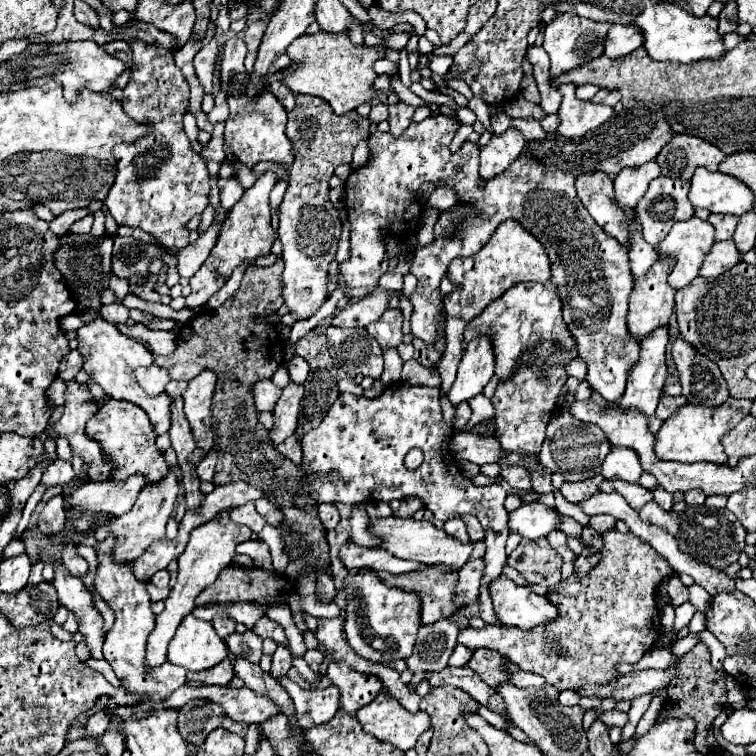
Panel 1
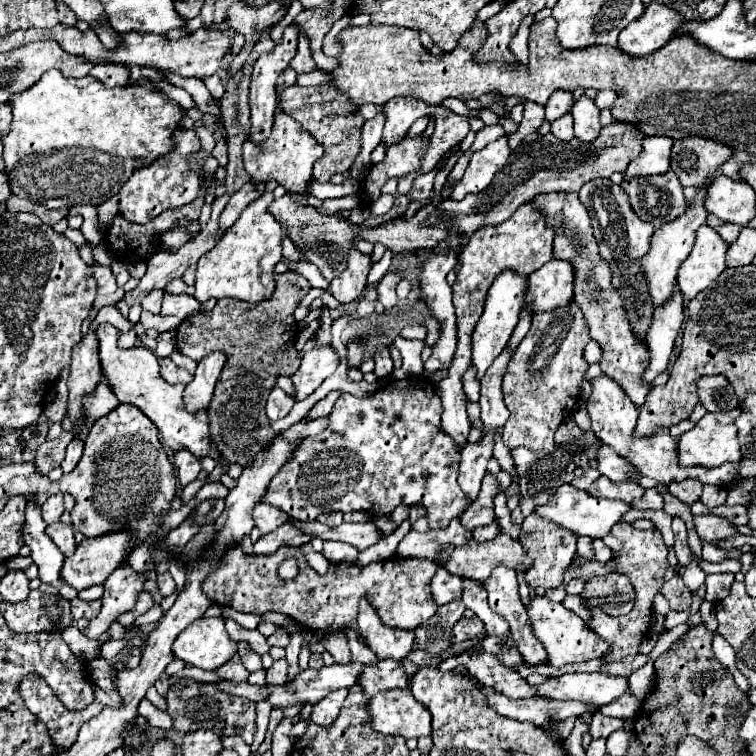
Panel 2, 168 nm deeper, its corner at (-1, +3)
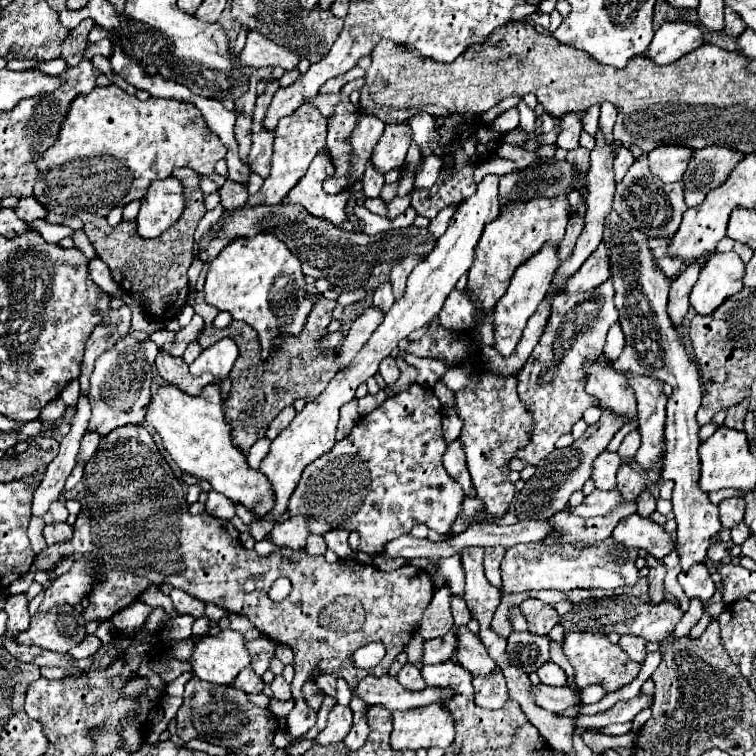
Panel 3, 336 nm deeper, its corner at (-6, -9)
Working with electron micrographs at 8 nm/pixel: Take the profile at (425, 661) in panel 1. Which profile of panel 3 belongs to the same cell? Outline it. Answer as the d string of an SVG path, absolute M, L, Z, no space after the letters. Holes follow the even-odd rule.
M458 596L452 598L452 616L454 616L454 628L462 628L468 626L468 622L472 620L470 608L466 606L466 602Z

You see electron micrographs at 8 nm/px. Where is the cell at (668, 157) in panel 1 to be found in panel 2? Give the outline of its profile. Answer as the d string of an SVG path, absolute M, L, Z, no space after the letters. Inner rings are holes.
M683 138L675 140L671 170L677 172L679 182L683 186L701 186L707 176L713 176L715 168L719 168L733 150L721 142L709 138Z

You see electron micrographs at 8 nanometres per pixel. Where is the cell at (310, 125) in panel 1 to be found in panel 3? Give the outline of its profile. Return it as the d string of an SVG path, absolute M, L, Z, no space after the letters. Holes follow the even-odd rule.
M342 92L318 94L306 104L314 104L328 122L326 144L334 160L334 174L324 180L324 190L328 194L336 194L350 188L350 176L346 176L346 172L350 172L350 136L360 112Z

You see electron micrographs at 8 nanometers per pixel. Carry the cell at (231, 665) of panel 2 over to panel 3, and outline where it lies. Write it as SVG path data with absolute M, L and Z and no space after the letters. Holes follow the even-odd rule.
M248 666L248 668L244 668L244 670L236 676L236 680L234 680L230 686L232 686L232 688L238 688L238 690L244 690L246 694L250 694L250 692L252 692L252 694L260 694L264 682L262 682L262 678L256 676L254 670Z

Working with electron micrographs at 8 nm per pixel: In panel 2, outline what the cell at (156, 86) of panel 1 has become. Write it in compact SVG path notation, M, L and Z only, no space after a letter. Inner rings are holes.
M181 128L181 132L177 132L177 148L169 152L169 156L155 160L149 168L139 168L137 172L133 172L129 182L121 188L119 214L133 224L147 224L165 210L193 202L199 192L199 176L189 168L189 156L199 152L199 148L201 144L199 138L195 136L195 130Z

